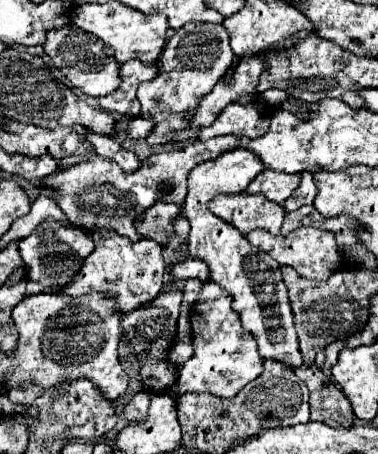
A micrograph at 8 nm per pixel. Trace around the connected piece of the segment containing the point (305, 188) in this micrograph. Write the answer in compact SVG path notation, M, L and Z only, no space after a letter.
M302 174L300 178L300 186L294 190L294 194L284 202L284 210L286 212L292 212L292 210L298 210L306 204L312 204L314 198L316 198L318 190L316 190L316 184L312 180L312 174Z

